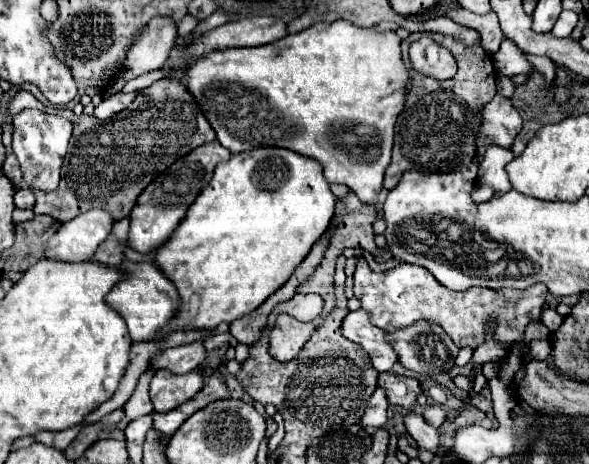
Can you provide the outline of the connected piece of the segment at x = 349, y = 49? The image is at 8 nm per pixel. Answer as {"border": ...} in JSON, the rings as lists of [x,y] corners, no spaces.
{"border":[[[333,21],[333,23],[315,23],[305,31],[299,31],[295,35],[287,35],[285,39],[273,41],[269,45],[259,45],[259,47],[231,47],[231,49],[217,49],[209,51],[205,57],[195,61],[189,71],[185,73],[185,87],[189,93],[195,97],[199,109],[207,117],[209,125],[217,133],[217,141],[227,147],[231,153],[241,153],[247,149],[255,147],[285,147],[295,153],[301,153],[305,157],[317,159],[323,163],[325,179],[329,183],[343,183],[347,185],[361,201],[369,203],[371,207],[377,205],[377,195],[383,189],[383,173],[391,161],[391,147],[393,147],[393,125],[395,119],[405,103],[405,85],[407,85],[407,71],[401,61],[401,39],[393,31],[379,31],[377,27],[373,29],[361,29],[355,27],[349,21]]]}

